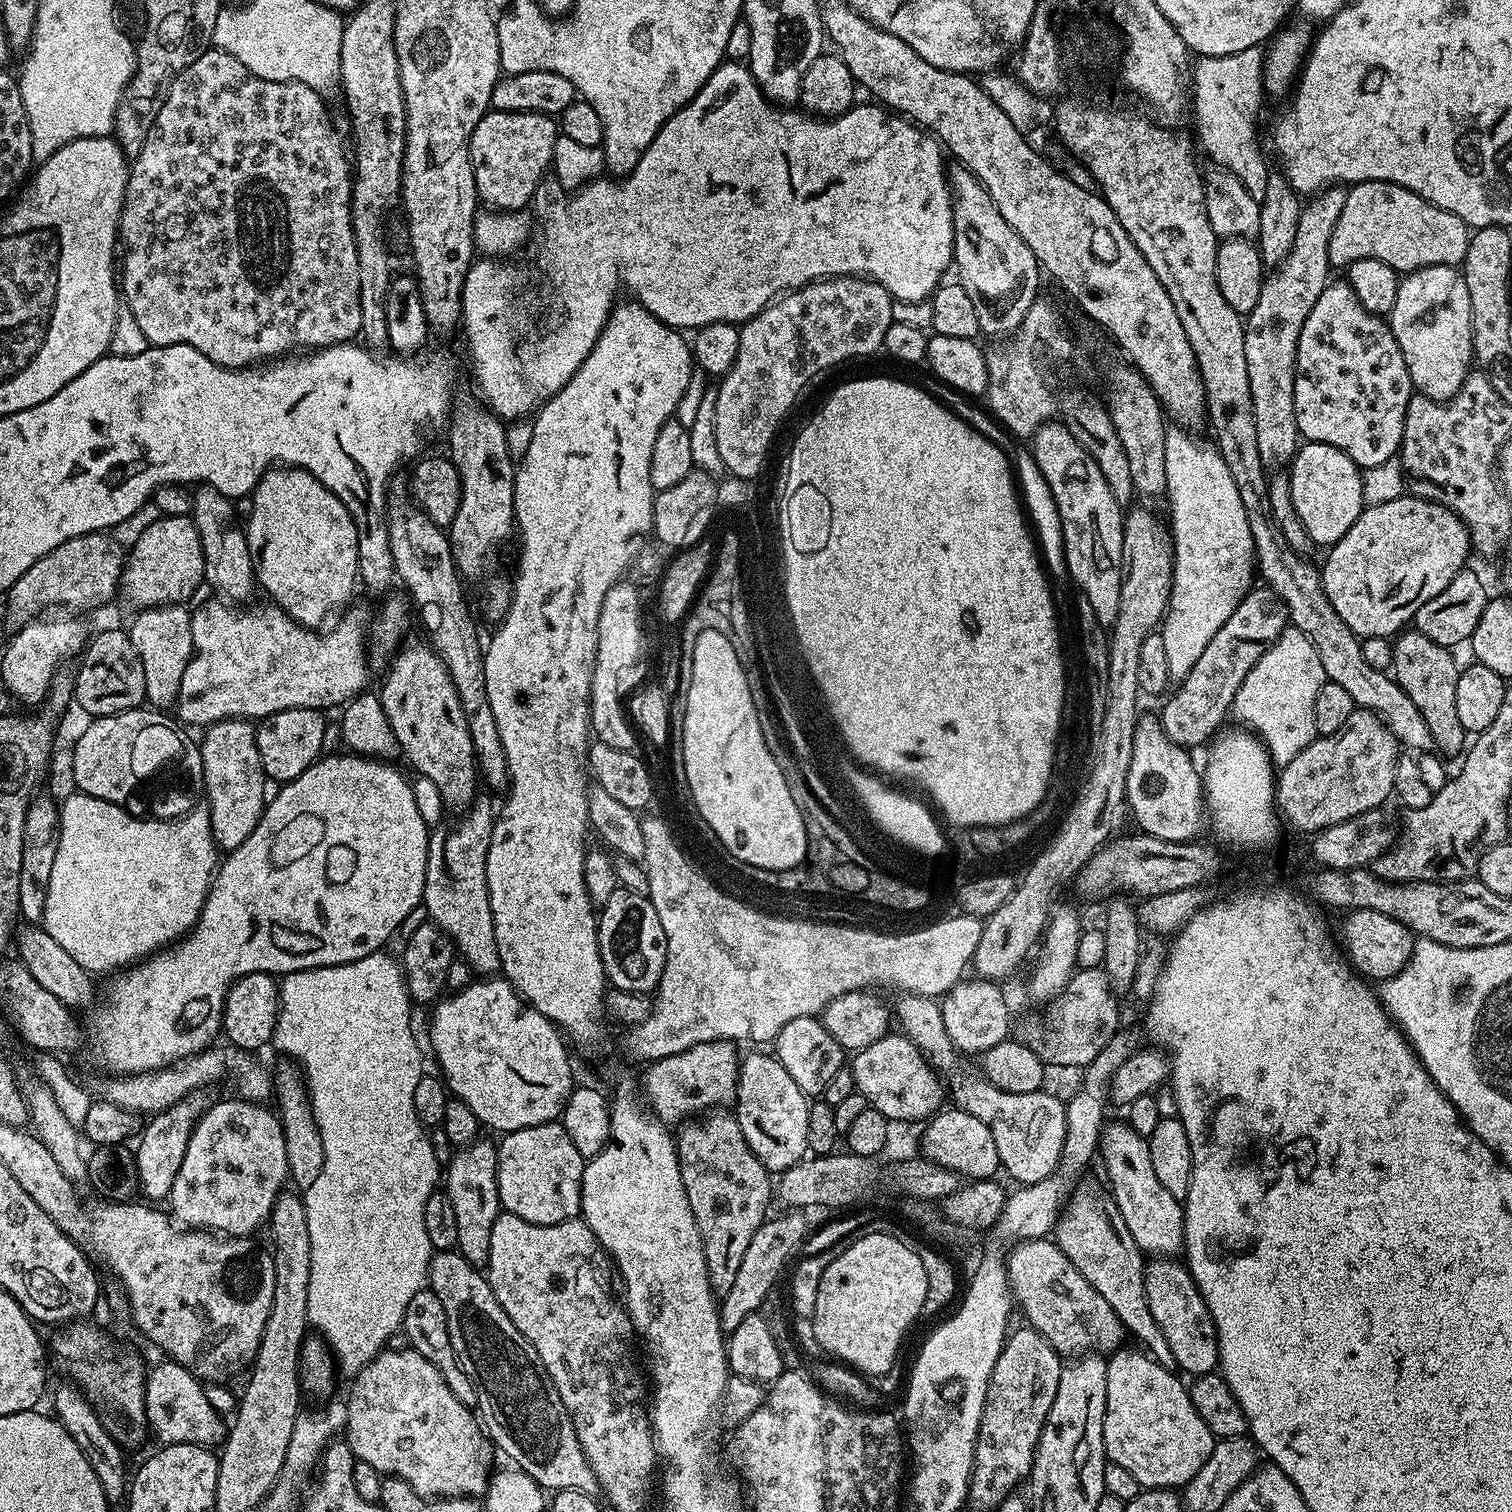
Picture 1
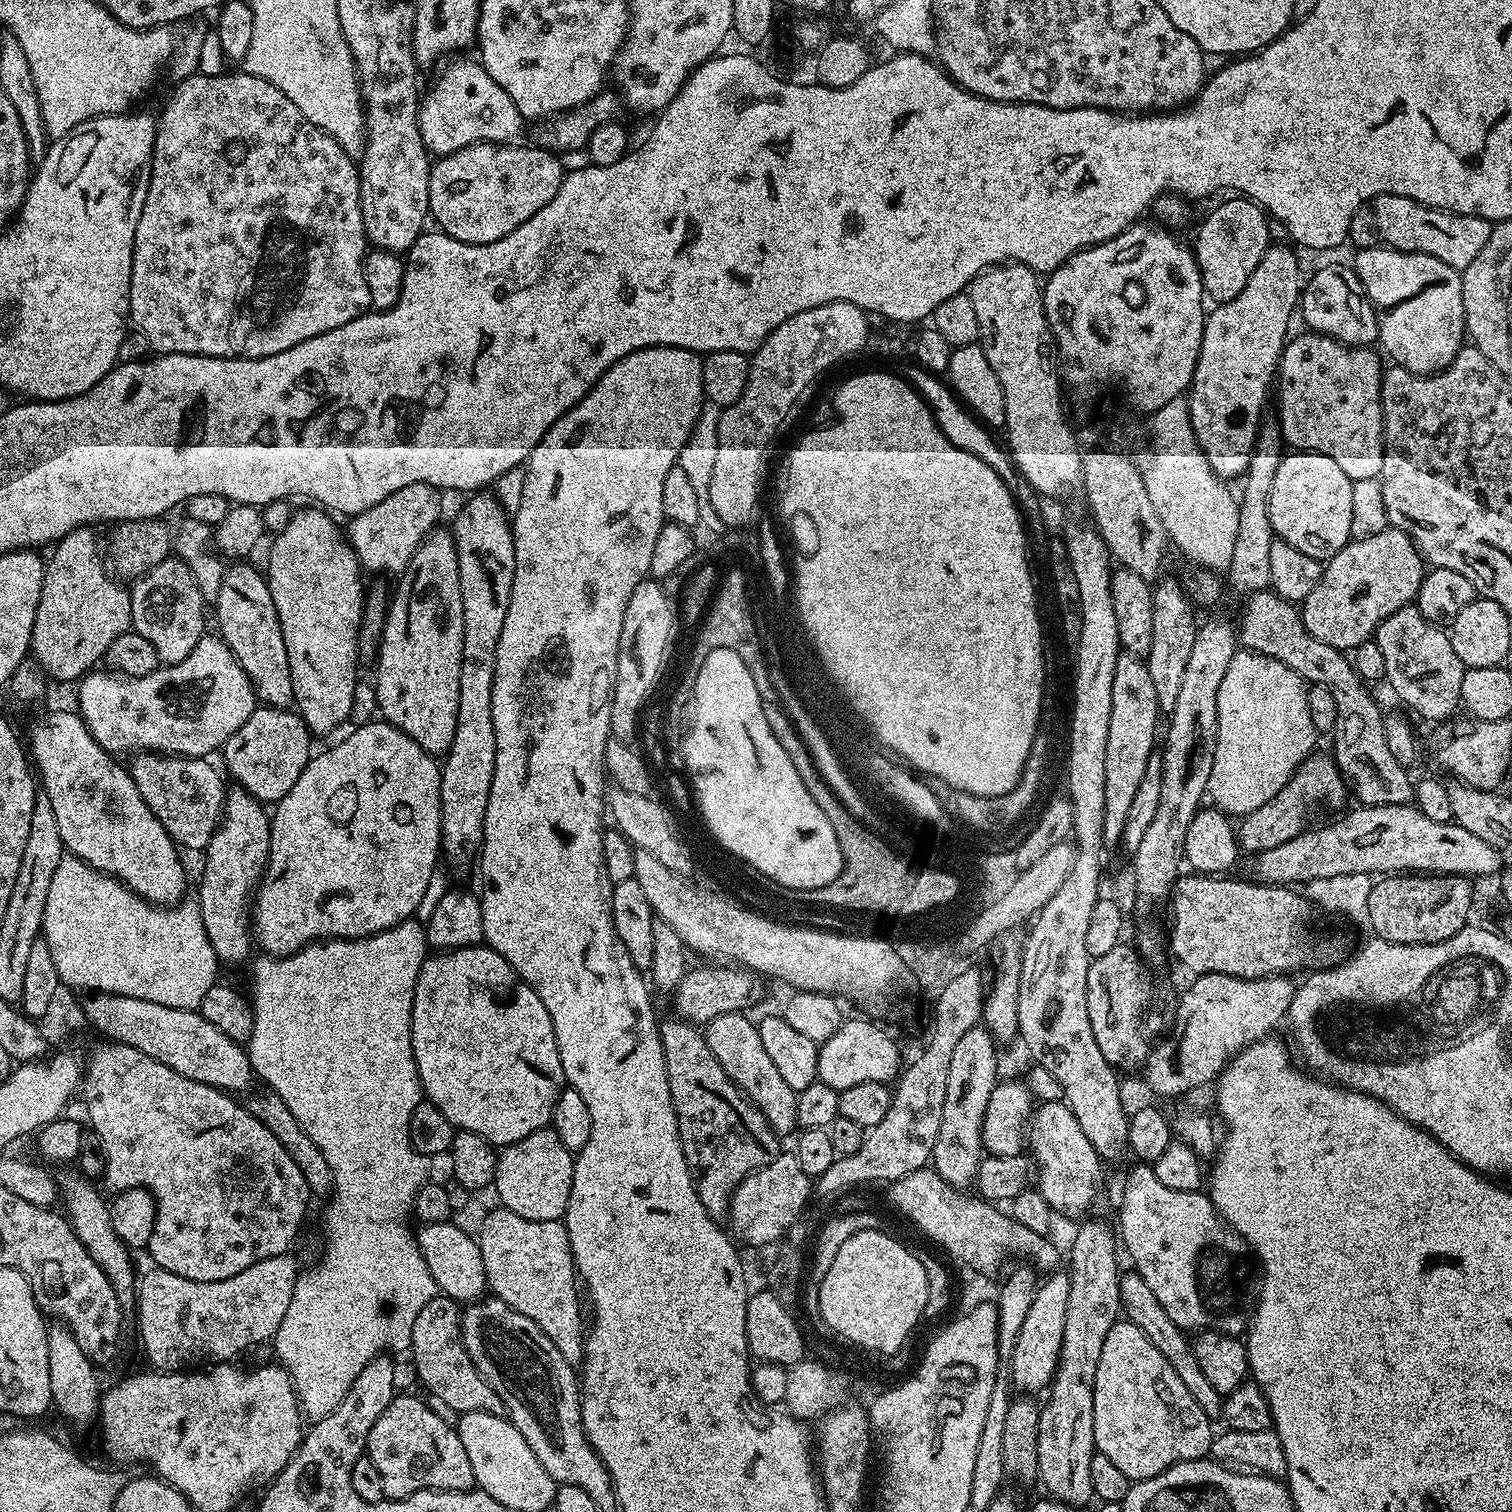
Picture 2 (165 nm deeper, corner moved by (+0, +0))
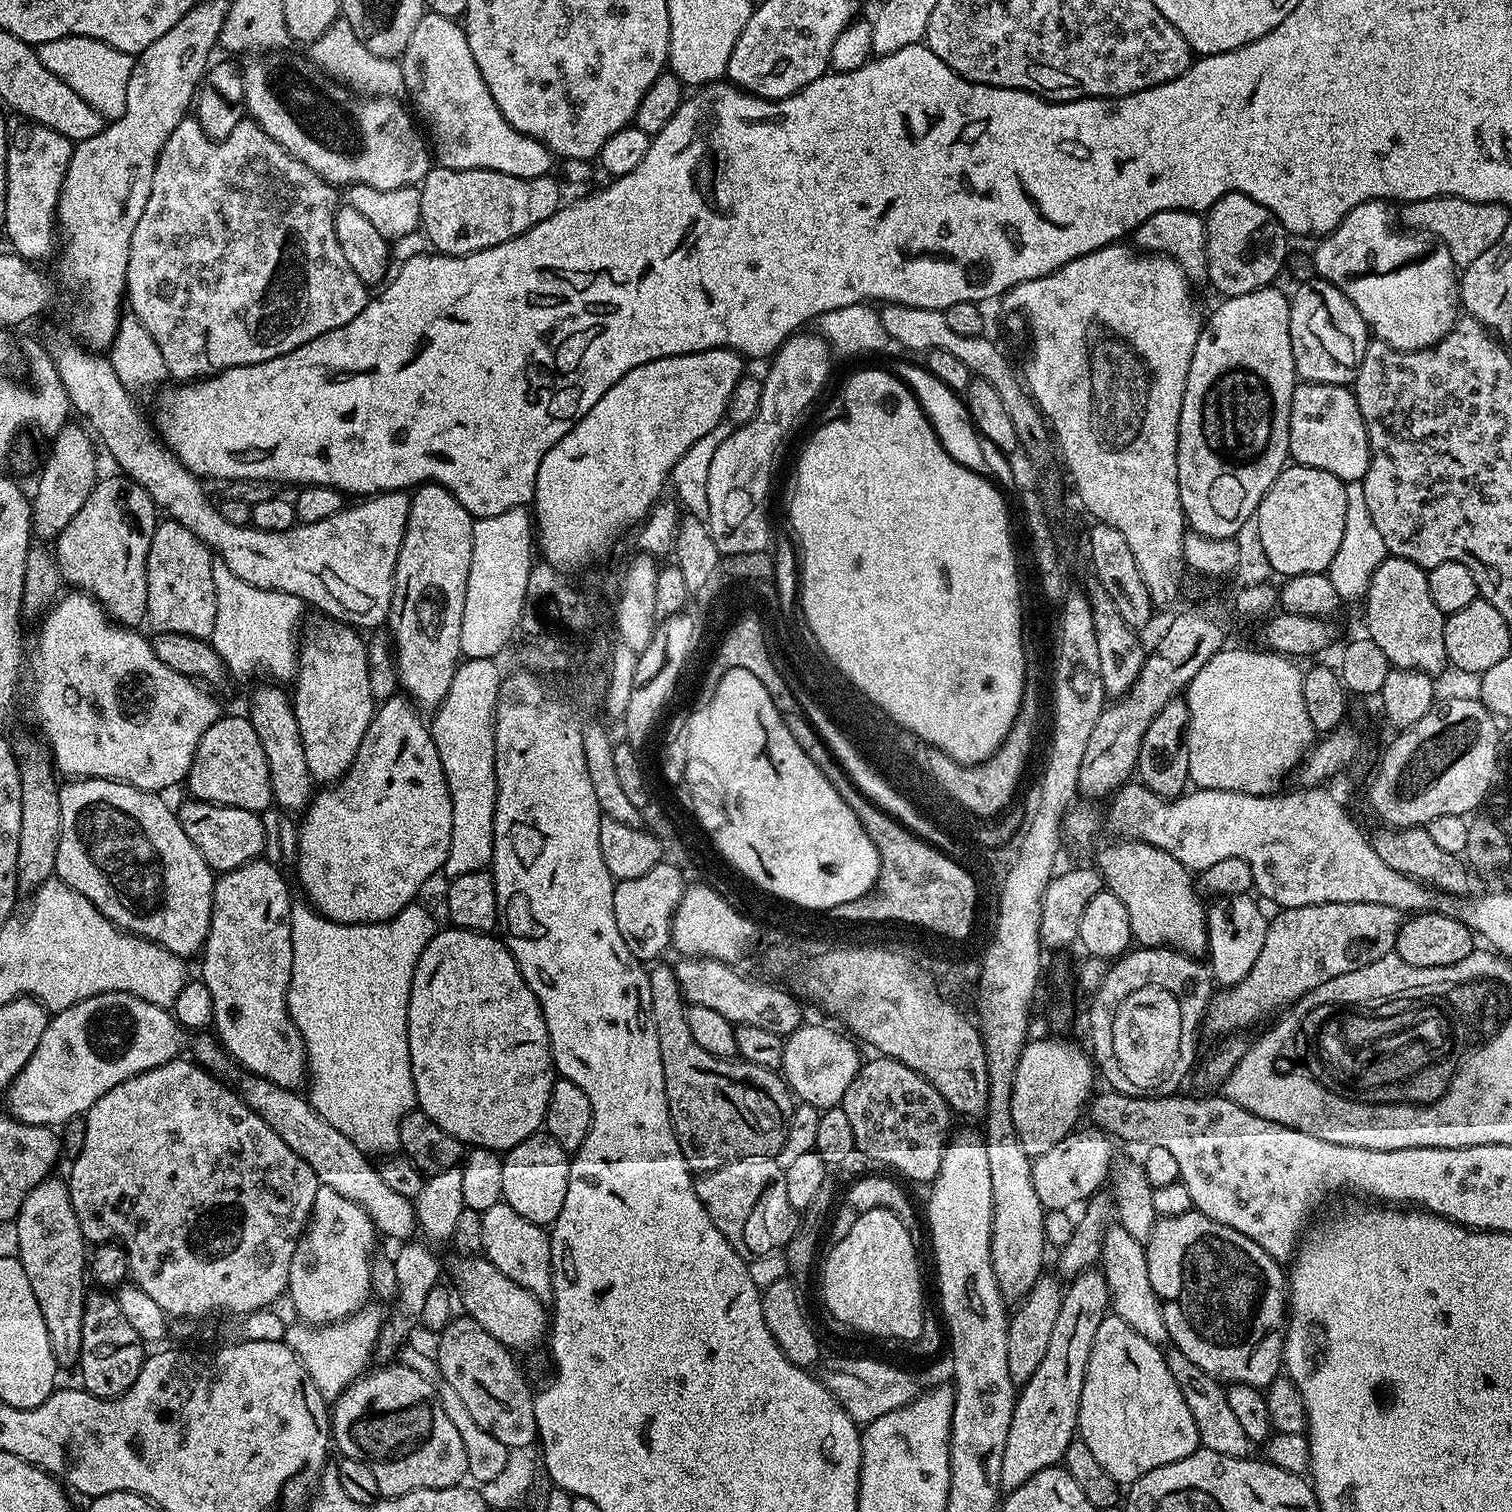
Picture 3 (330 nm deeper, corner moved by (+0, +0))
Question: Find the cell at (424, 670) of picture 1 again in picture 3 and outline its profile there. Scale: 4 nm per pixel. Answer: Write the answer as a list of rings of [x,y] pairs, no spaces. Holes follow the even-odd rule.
[[[440,484],[419,485],[411,493],[411,498],[410,518],[396,563],[390,635],[394,645],[399,687],[417,709],[435,710],[446,698],[456,669],[462,663],[459,635],[462,633],[462,612],[466,603],[466,586],[470,573],[474,518],[468,513],[466,506],[462,506],[462,502],[458,502],[458,498],[454,498],[454,494],[450,494],[450,490]]]

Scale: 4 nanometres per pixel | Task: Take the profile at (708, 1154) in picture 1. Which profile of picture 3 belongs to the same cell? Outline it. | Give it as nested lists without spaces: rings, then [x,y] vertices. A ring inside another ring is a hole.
[[[664,962],[657,963],[649,971],[648,981],[652,999],[652,1021],[658,1034],[658,1050],[662,1054],[662,1074],[666,1082],[668,1109],[678,1146],[688,1167],[693,1173],[703,1174],[718,1170],[732,1160],[741,1160],[743,1156],[775,1157],[784,1144],[788,1117],[794,1107],[788,1081],[779,1071],[766,1066],[749,1064],[739,1058],[715,1056],[702,1050],[702,1046],[694,1042],[694,1034],[690,1034],[686,1001],[680,992],[675,971],[669,965],[667,968]]]

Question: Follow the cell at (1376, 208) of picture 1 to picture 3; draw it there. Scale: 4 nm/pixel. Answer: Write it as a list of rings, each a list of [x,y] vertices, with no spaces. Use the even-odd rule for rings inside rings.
[[[1441,196],[1434,200],[1414,200],[1403,205],[1404,208],[1398,212],[1398,216],[1404,219],[1403,227],[1408,230],[1415,230],[1420,234],[1431,234],[1439,243],[1450,250],[1450,258],[1457,266],[1466,266],[1474,262],[1474,258],[1479,258],[1484,251],[1490,250],[1498,238],[1506,230],[1506,222],[1510,219],[1510,208],[1507,204],[1495,204],[1494,202],[1470,202],[1466,198],[1457,196]]]

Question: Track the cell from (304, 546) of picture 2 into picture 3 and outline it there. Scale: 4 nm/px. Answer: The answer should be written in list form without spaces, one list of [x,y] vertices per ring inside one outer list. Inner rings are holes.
[[[327,618],[316,619],[320,620],[314,621],[309,628],[307,625],[302,632],[294,677],[296,693],[293,691],[290,699],[298,718],[298,730],[302,734],[302,750],[306,750],[306,766],[310,766],[310,774],[317,785],[327,786],[342,779],[352,769],[358,746],[362,746],[362,738],[374,715],[374,701],[371,696],[370,670],[367,668],[368,645],[365,637],[350,624]]]

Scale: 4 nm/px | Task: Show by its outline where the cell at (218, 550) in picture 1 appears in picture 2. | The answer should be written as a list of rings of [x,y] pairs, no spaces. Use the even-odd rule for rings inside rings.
[[[248,564],[229,567],[222,578],[222,586],[218,586],[214,607],[219,635],[250,678],[257,701],[270,708],[291,709],[294,697],[286,642],[282,638],[278,610],[274,610],[274,598],[270,598],[265,573]]]

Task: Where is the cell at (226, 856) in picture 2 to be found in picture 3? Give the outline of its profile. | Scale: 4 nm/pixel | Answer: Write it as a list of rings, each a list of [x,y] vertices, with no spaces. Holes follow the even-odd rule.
[[[259,858],[246,862],[229,872],[221,872],[215,877],[214,898],[212,899],[212,913],[210,914],[210,930],[204,939],[204,947],[200,960],[199,979],[204,981],[206,990],[210,990],[210,998],[214,998],[214,1035],[219,1040],[224,1051],[232,1057],[237,1065],[244,1067],[245,1073],[266,1078],[266,1082],[277,1084],[283,1088],[299,1089],[305,1083],[308,1070],[308,1051],[304,1048],[304,1039],[298,1030],[298,1026],[292,1021],[292,1015],[288,1013],[288,983],[290,982],[290,970],[294,962],[292,953],[292,905],[294,897],[288,893],[288,884],[284,881],[282,873],[276,869],[277,865],[267,858]]]

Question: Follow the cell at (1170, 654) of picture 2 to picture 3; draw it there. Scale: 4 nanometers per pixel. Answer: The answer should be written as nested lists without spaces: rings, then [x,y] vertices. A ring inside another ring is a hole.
[[[1181,697],[1169,700],[1159,711],[1139,747],[1139,760],[1136,763],[1136,776],[1152,793],[1164,799],[1176,799],[1184,794],[1189,785],[1189,750],[1186,743],[1189,714],[1188,703]]]

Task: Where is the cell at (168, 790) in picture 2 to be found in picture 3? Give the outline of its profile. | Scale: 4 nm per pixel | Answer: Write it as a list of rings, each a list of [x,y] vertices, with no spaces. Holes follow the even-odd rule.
[[[188,798],[180,808],[177,807],[176,813],[186,836],[215,873],[229,872],[248,861],[259,859],[267,847],[267,827],[257,812]]]

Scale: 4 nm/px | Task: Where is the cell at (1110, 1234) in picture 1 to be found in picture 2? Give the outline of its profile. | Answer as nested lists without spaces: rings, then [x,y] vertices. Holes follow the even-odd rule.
[[[1135,1270],[1125,1271],[1121,1275],[1120,1306],[1123,1315],[1134,1326],[1138,1326],[1138,1330],[1142,1330],[1142,1334],[1146,1334],[1146,1338],[1150,1338],[1150,1342],[1154,1342],[1158,1354],[1162,1354],[1162,1358],[1166,1358],[1166,1362],[1170,1362],[1170,1366],[1174,1366],[1174,1374],[1178,1374],[1178,1378],[1182,1378],[1186,1390],[1190,1390],[1190,1394],[1194,1394],[1194,1402],[1198,1402],[1198,1406],[1202,1406],[1202,1410],[1208,1417],[1219,1417],[1222,1412],[1222,1394],[1218,1390],[1214,1390],[1214,1385],[1208,1381],[1206,1374],[1202,1374],[1202,1366],[1198,1366],[1198,1358],[1194,1358],[1194,1350],[1189,1337],[1184,1337],[1187,1335],[1177,1328],[1174,1322],[1170,1322],[1170,1314],[1166,1314],[1166,1310],[1162,1310],[1162,1302],[1158,1302],[1158,1298],[1154,1298],[1154,1290],[1150,1290],[1150,1286],[1146,1286],[1144,1279]]]

